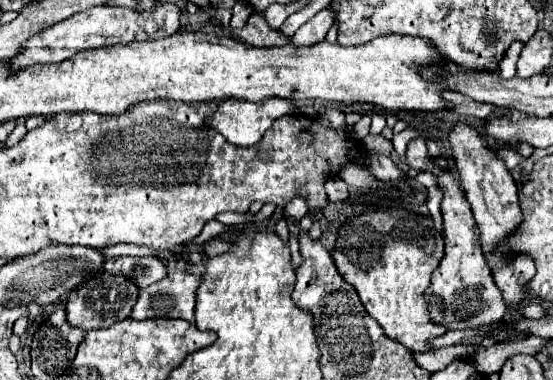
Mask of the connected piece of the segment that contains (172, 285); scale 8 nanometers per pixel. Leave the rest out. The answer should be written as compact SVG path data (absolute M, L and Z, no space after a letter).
M169 273L167 279L139 289L137 303L133 305L133 319L151 317L179 317L195 323L195 291L201 277L193 273Z

